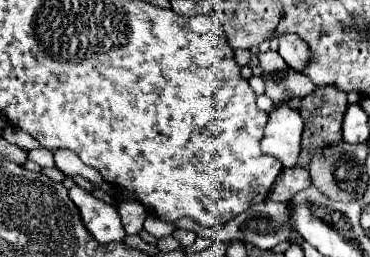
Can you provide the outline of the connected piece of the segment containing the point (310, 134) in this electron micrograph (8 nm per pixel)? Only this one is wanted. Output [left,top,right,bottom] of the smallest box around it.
[299,85,347,167]

